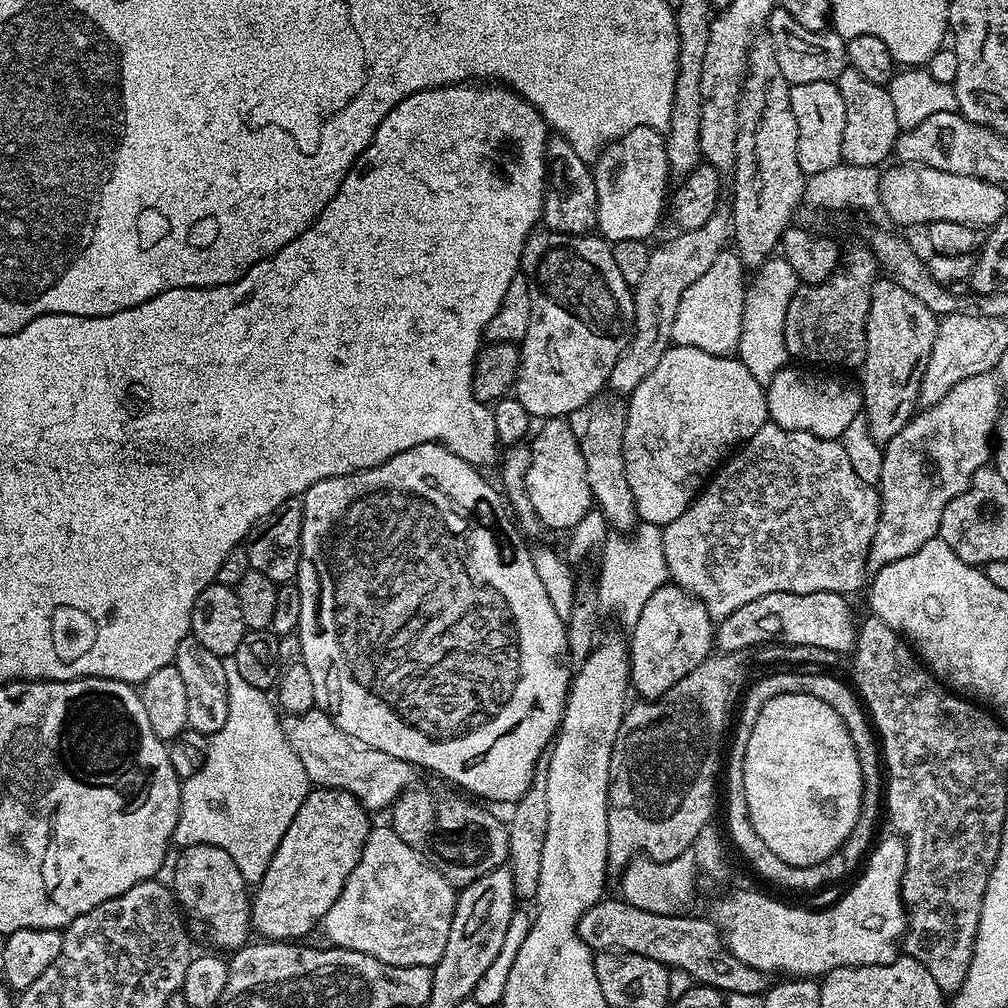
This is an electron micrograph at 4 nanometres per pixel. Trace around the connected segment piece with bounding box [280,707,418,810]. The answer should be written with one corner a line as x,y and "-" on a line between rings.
314,707
300,716
285,715
280,721
286,734
286,742
300,756
309,781
318,788
337,788
346,790
360,799
360,803
369,810
375,808
391,809
403,792
417,783
416,765
383,750
374,750
366,742
346,734
336,725
335,719
327,711

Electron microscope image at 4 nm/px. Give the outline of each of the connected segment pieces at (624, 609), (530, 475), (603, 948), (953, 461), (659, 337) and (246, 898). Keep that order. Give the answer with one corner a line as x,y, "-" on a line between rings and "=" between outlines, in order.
640,526
631,534
621,536
609,535
604,541
600,555
600,576
596,581
599,609
614,612
624,618
625,629
632,629
642,614
642,606
670,577
666,566
666,550
662,550
663,531
656,526
=
549,417
541,423
543,424
542,428
539,430
534,442
531,441
530,444
532,456
530,468
526,472
526,490
541,525
545,529
562,530
562,532
569,531
574,525
577,525
592,510
594,504
589,479
586,476
583,447
579,437
575,436
568,423
570,422
565,417
=
601,898
594,906
587,908
578,922
576,932
582,938
582,942
586,942
588,948
596,952
633,952
642,954
642,958
654,958
654,962
663,964
665,968
685,972
693,981
718,988
725,994
733,992
742,998
748,998
755,992
760,994
765,991
765,973
746,966
746,962
738,962
738,958
734,958
734,954
728,952
727,946
724,945
724,937
720,935
715,920
711,918
699,920
698,917
692,916
693,914
678,916
654,914
650,910
638,910
638,906
627,904
622,898
608,899
=
992,372
974,374
974,378
966,378
962,382
958,382
958,386
954,386
954,390
950,390
950,394
946,394
946,398
942,398
942,402
929,404
920,411
917,411
912,419
906,422
906,426
902,426
902,430
898,430
898,434
894,434
894,438
890,438
890,442
883,445
882,478
878,485
878,491
880,493
880,517
878,518
878,526
874,530
872,545
868,551
867,571
869,573
875,574
879,568
886,566
890,562
898,562
902,558
913,556
918,550
922,550
922,546
926,546
926,542
930,542
939,537
942,510
946,510
946,506
950,506
950,502
954,502
954,498
958,498
958,494
962,494
967,490
977,470
985,467
993,459
996,422
999,420
1002,411
1000,399
1002,399
1000,382
=
717,210
712,217
698,230
680,232
673,240
665,244
655,245
650,254
650,262
642,277
642,282
634,285
634,335
623,355
615,363
609,376
609,387
629,395
640,382
661,361
668,348
672,347
672,331
674,318
678,314
678,302
682,302
682,294
686,294
686,286
690,282
698,282
706,270
710,270
710,262
725,251
730,240
730,216
727,211
=
199,844
183,849
177,858
171,889
181,909
204,927
209,942
216,947
213,949
231,954
249,943
251,936
248,935
254,932
250,886
226,850
213,844

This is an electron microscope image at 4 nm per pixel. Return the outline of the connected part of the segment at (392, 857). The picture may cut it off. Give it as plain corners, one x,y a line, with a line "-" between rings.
391,826
373,827
358,866
324,915
322,929
328,935
327,943
337,948
370,954
390,966
432,968
446,950
457,895
454,885
419,852
406,846

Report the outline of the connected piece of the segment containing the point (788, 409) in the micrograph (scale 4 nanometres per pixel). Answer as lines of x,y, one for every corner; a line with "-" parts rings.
785,366
780,370
766,386
768,419
791,432
809,432
818,438
840,440
846,426
861,415
862,393
855,383
847,384
836,376
819,376
816,372
819,371
804,366

